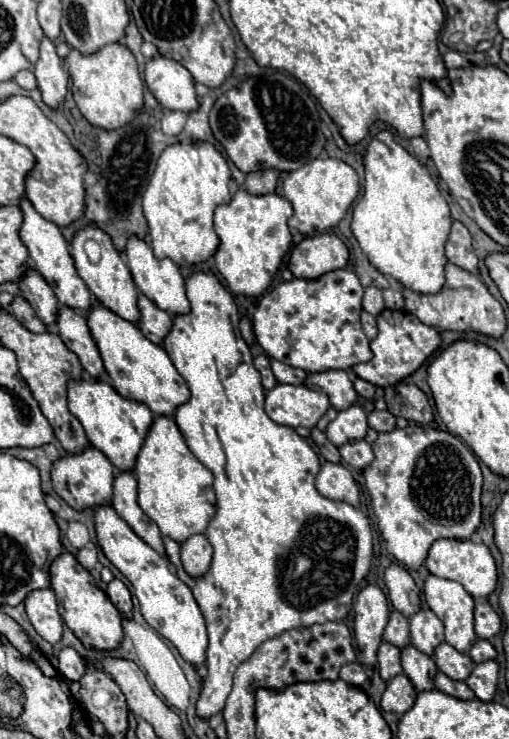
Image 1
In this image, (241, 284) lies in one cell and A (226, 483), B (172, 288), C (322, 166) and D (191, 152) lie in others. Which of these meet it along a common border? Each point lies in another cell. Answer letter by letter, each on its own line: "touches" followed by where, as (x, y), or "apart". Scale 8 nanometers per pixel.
A: touches (224, 283)
B: apart
C: touches (292, 211)
D: touches (213, 226)

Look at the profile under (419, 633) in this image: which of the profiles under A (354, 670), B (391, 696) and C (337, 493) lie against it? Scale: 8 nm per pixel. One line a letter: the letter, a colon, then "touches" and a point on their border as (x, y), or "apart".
A: apart
B: apart
C: apart

